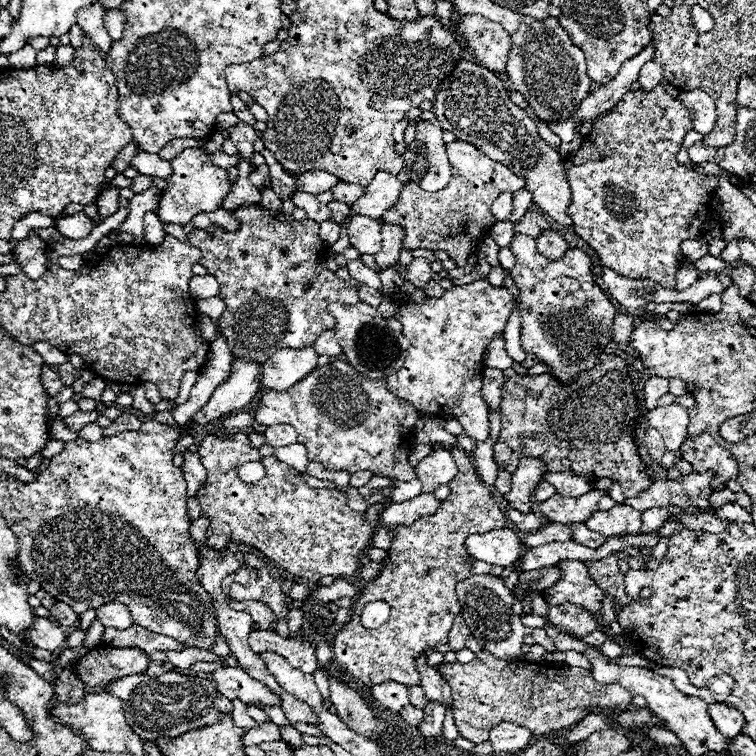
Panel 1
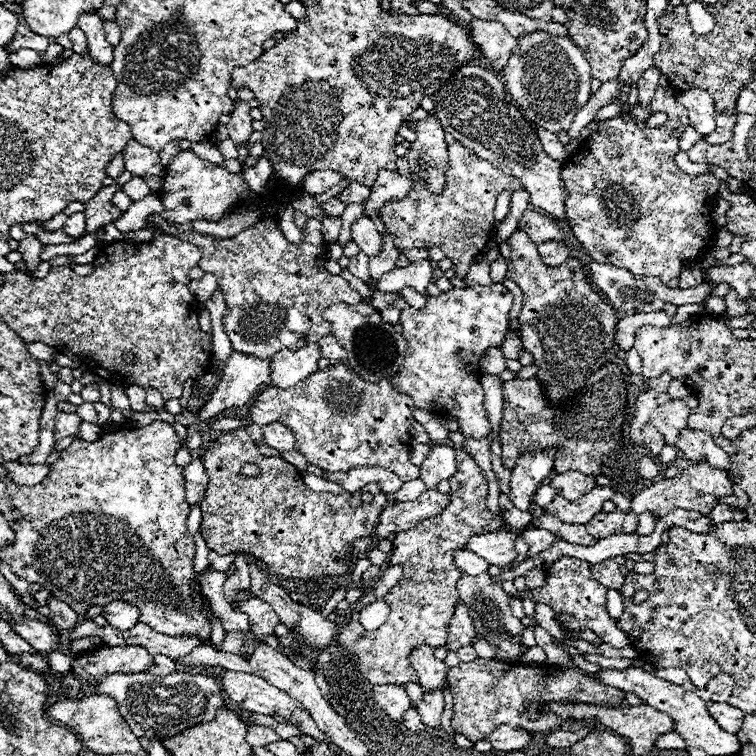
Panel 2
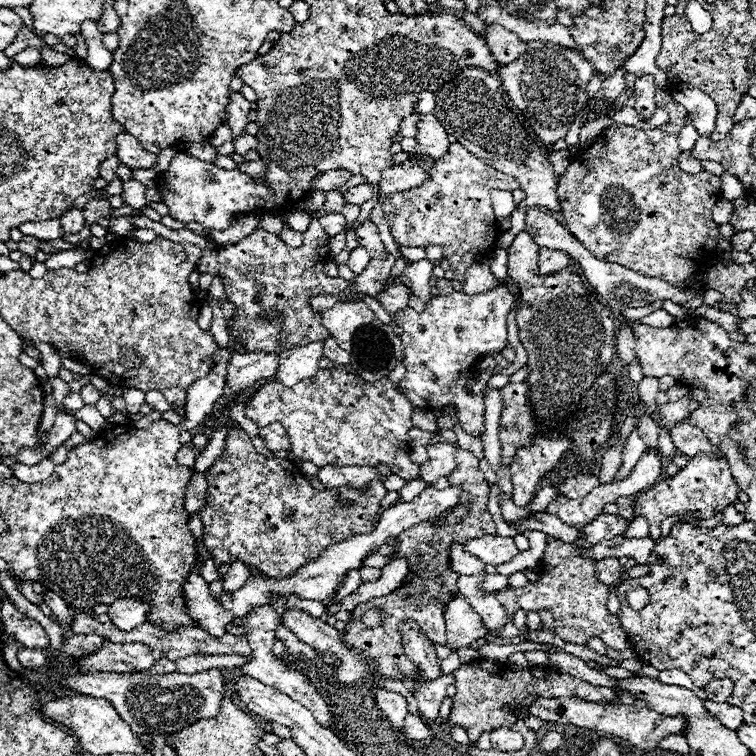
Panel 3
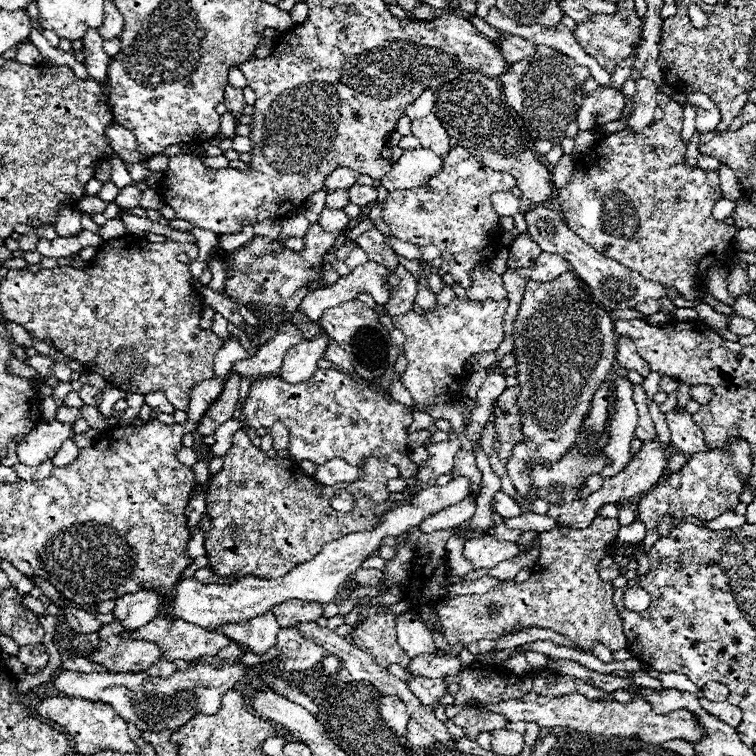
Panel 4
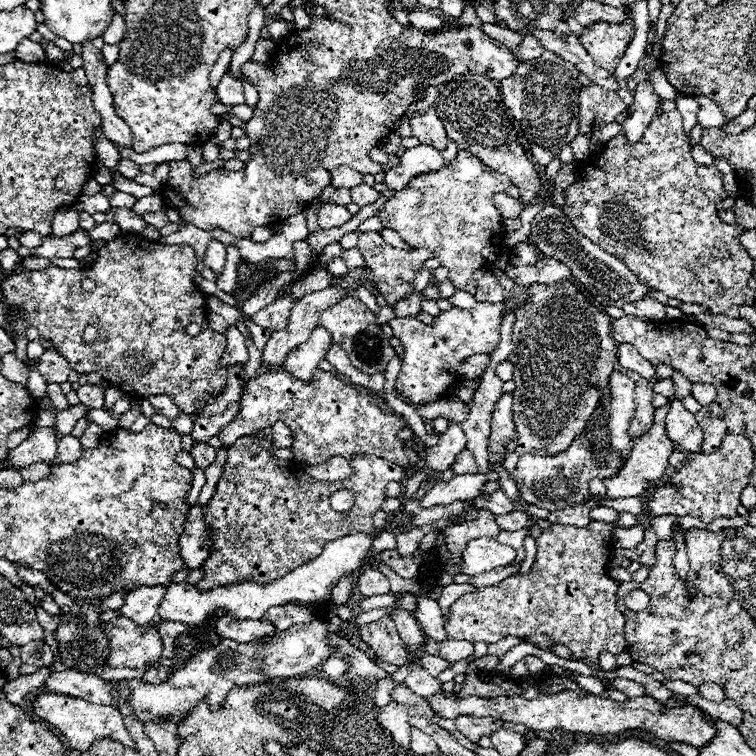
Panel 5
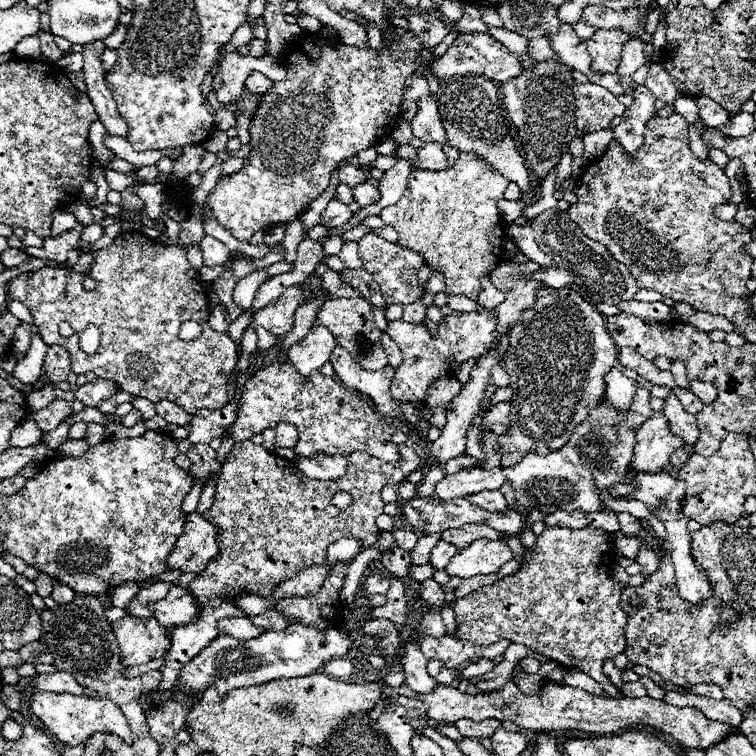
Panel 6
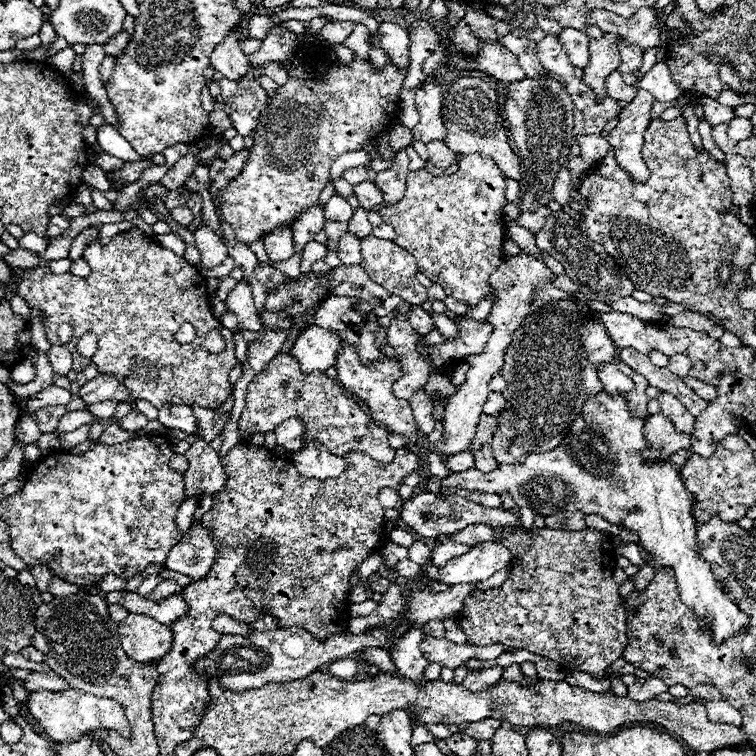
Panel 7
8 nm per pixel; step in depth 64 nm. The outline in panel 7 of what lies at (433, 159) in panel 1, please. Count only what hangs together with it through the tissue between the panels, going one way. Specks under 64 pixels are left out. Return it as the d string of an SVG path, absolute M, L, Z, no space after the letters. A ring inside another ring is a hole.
M428 78L428 84L416 94L416 108L420 120L412 130L414 140L422 140L424 144L432 140L442 142L446 138L446 128L442 122L442 92L438 82Z

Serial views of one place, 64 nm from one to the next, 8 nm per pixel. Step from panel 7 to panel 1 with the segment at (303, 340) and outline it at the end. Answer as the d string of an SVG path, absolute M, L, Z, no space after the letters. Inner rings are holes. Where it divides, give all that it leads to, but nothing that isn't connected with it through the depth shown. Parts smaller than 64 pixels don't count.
M312 346L300 350L294 348L278 350L268 362L262 364L260 388L276 392L288 390L316 368L316 358L318 354L314 352Z

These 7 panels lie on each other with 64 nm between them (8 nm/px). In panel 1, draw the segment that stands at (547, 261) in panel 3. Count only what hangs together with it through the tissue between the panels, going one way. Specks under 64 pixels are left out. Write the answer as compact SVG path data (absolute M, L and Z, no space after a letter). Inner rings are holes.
M556 230L542 232L542 234L536 238L536 246L538 246L538 252L540 252L542 256L552 258L552 260L562 258L562 254L568 250L566 240L564 240Z

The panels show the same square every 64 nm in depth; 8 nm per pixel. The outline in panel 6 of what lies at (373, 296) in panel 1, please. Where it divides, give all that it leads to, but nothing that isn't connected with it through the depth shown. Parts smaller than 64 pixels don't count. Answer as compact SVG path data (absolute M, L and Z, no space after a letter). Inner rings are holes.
M416 300L416 302L404 306L404 312L402 312L402 320L404 320L404 322L424 324L424 318L426 318L426 308L424 308L422 300Z

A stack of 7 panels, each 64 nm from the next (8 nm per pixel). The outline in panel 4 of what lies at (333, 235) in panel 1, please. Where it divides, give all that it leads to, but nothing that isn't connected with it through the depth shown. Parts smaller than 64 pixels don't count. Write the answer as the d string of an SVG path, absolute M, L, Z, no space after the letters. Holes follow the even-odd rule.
M324 208L322 214L320 214L320 222L318 222L326 232L336 232L336 230L342 230L346 228L348 224L348 216L344 214L344 210L330 210L330 208Z

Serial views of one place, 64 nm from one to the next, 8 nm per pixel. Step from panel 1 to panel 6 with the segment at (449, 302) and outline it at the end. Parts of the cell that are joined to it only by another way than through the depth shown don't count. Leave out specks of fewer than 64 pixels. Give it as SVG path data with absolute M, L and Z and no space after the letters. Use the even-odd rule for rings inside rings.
M478 308L474 312L452 312L444 316L444 322L438 324L438 334L432 336L430 330L422 324L392 320L388 322L390 338L402 350L402 366L396 370L394 380L390 384L392 398L400 402L424 402L426 392L432 382L438 378L454 378L458 366L472 358L490 352L496 346L494 332L496 332L496 312Z

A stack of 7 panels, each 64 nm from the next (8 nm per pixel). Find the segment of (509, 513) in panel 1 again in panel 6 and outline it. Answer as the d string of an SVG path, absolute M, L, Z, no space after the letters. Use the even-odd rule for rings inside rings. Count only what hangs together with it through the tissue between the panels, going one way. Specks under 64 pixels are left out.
M484 490L482 494L472 494L470 502L474 502L474 506L480 506L482 510L494 510L494 512L504 512L510 508L500 490Z

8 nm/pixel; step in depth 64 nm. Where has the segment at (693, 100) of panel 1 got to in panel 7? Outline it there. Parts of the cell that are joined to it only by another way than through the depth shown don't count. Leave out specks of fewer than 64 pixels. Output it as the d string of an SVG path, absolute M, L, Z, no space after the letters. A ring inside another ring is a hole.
M702 96L700 100L700 106L704 110L704 120L710 124L710 126L716 126L716 124L726 124L734 118L734 110L720 104L718 100L710 98L710 96Z

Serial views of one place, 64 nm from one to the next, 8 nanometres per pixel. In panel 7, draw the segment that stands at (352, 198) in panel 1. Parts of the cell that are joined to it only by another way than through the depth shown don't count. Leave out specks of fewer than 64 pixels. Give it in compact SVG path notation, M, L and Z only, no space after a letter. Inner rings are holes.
M360 182L354 186L354 196L360 202L360 208L370 210L370 206L382 202L382 192L372 182Z

